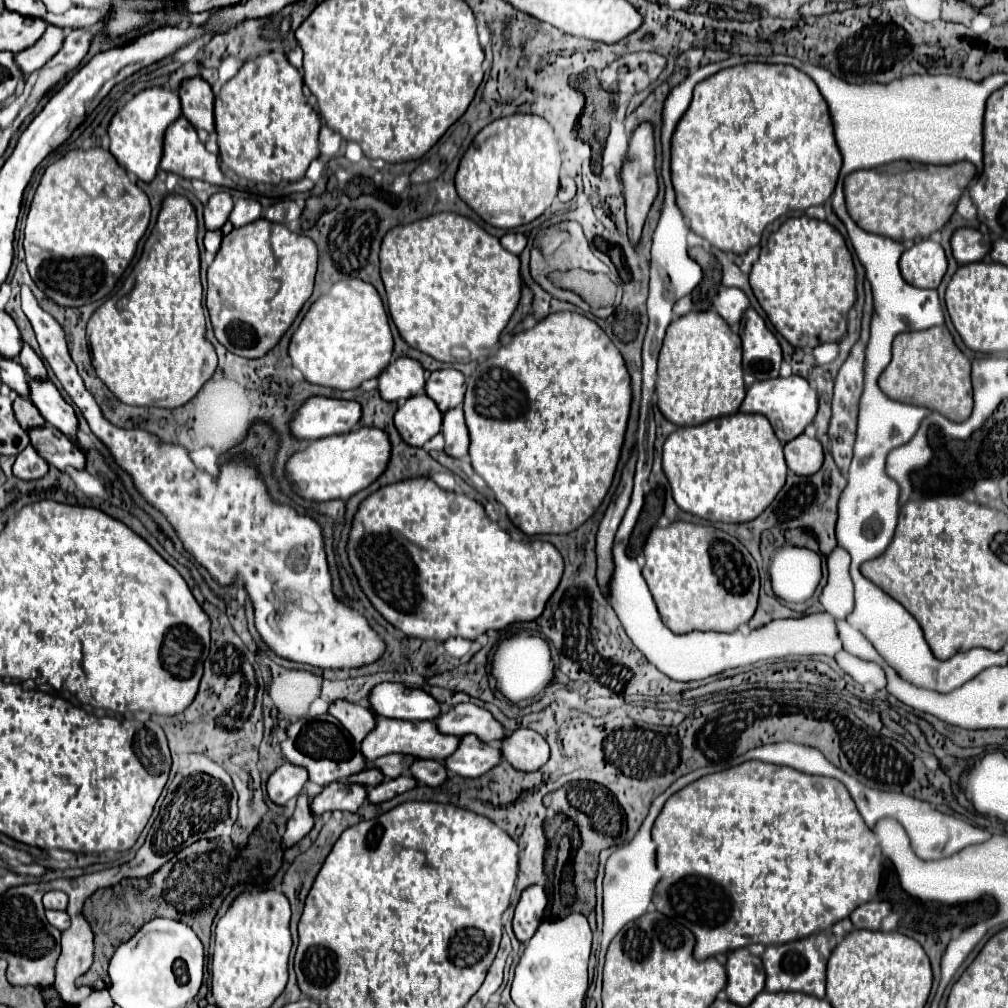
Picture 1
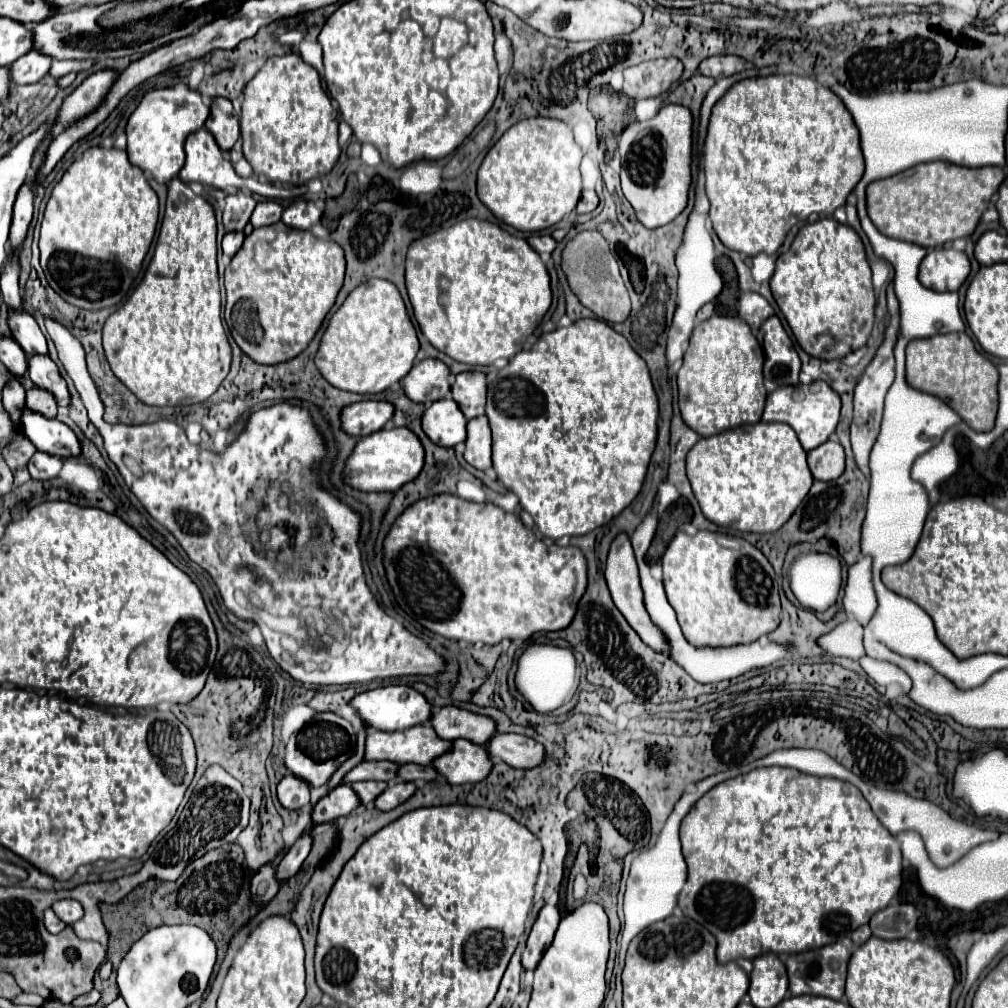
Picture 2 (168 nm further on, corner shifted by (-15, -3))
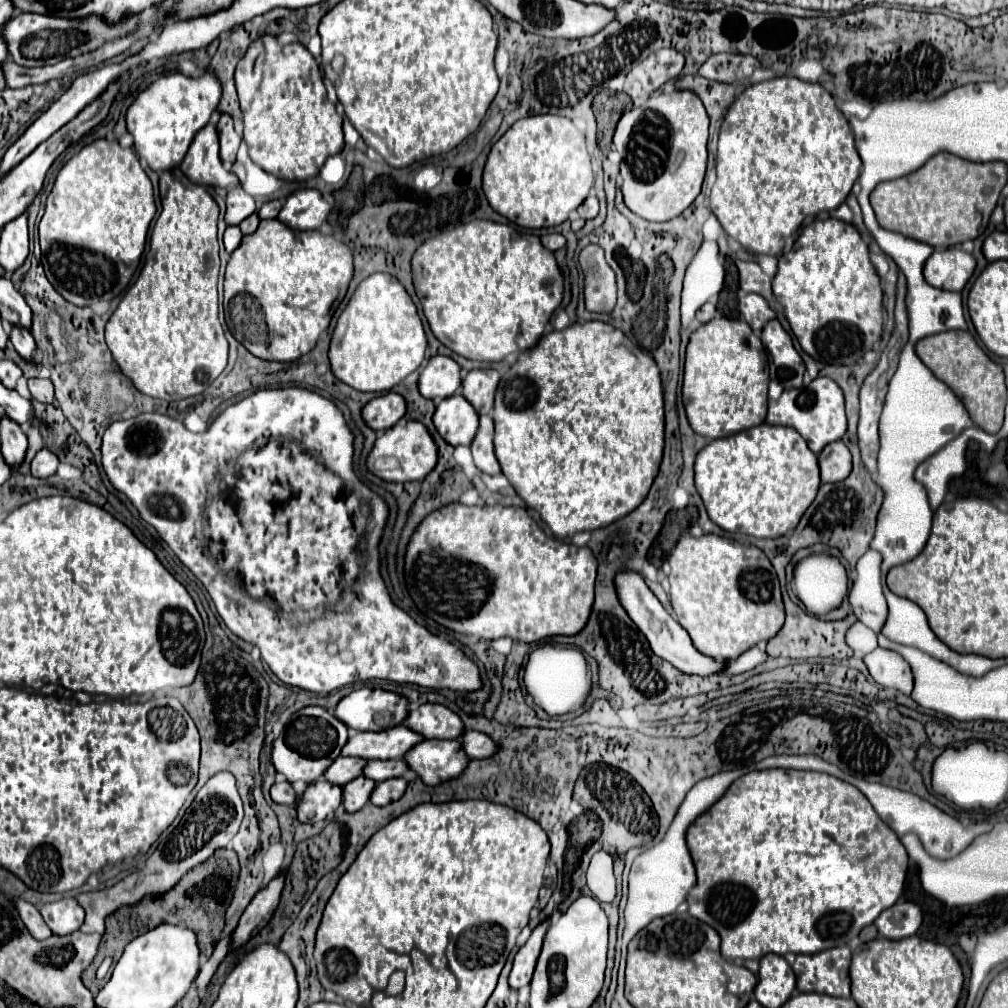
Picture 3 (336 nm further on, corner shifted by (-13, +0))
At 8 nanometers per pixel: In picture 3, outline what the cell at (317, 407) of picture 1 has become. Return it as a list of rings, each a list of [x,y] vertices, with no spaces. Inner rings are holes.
[[[388,392],[384,396],[370,400],[362,410],[366,424],[376,432],[392,428],[404,414],[406,414],[406,400],[396,392]]]

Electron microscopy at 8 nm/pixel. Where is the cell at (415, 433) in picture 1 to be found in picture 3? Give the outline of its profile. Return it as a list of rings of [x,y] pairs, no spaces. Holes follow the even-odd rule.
[[[462,394],[444,398],[432,420],[440,436],[452,446],[470,446],[478,432],[478,412]]]

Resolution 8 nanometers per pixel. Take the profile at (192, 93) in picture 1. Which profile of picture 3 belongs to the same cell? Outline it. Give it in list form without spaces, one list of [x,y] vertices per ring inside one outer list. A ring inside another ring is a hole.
[[[228,114],[220,116],[220,122],[218,122],[216,130],[218,130],[218,136],[220,136],[220,158],[222,158],[222,162],[234,164],[238,146],[242,142],[242,136],[234,130],[232,118]]]

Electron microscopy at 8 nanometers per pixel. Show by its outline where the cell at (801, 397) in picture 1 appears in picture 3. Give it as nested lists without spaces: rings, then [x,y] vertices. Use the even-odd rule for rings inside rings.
[[[816,378],[804,388],[784,390],[778,400],[768,402],[766,422],[796,428],[802,434],[802,438],[808,442],[808,448],[814,454],[820,454],[820,450],[826,444],[836,442],[846,434],[848,424],[846,424],[846,412],[844,412],[844,392],[830,378]]]

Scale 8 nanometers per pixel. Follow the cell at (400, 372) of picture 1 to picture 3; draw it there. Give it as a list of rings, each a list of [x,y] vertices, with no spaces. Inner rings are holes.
[[[448,356],[430,358],[428,366],[420,370],[418,388],[420,394],[430,398],[435,404],[452,396],[462,386],[462,368]]]

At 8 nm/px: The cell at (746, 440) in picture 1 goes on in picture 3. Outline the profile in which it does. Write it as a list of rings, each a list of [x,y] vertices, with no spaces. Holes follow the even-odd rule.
[[[760,424],[728,438],[712,440],[696,458],[696,490],[704,500],[708,516],[714,524],[728,532],[740,532],[756,538],[778,538],[798,526],[804,510],[814,502],[820,486],[818,456],[802,442],[794,428]]]

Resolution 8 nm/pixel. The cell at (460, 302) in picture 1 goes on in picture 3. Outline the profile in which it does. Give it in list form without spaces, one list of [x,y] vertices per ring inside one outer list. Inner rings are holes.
[[[490,220],[458,224],[424,242],[412,258],[412,276],[434,336],[456,354],[478,362],[500,362],[508,354],[534,348],[564,296],[562,270],[540,238]]]

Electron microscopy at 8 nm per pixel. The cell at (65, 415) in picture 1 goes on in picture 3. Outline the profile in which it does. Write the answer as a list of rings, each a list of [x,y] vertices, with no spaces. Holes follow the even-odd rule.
[[[12,326],[12,332],[8,336],[10,344],[16,348],[16,352],[26,358],[26,360],[32,360],[32,354],[36,350],[36,344],[34,344],[34,338],[30,334],[30,330],[22,330],[22,326]]]

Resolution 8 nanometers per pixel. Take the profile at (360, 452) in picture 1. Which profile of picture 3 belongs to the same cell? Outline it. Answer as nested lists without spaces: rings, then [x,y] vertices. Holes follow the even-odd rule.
[[[410,420],[410,422],[398,422],[396,426],[388,428],[386,432],[380,432],[376,438],[376,444],[368,456],[368,468],[382,480],[390,482],[412,482],[412,480],[424,480],[430,470],[434,470],[438,462],[438,446],[434,438],[430,436],[428,428],[422,422]]]

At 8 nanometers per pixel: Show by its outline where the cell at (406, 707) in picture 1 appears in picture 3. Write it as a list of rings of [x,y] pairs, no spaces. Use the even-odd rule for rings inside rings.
[[[360,688],[344,696],[334,716],[352,730],[380,732],[402,724],[408,716],[408,700],[380,688]]]

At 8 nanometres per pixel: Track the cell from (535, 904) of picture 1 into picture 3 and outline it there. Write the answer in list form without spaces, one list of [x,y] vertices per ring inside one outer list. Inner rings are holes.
[[[544,920],[540,926],[536,926],[536,928],[532,930],[530,940],[518,950],[518,954],[516,954],[516,958],[514,958],[514,966],[512,966],[510,978],[508,978],[508,984],[510,984],[512,990],[520,990],[522,986],[526,986],[526,984],[530,982],[548,924],[550,924],[550,920]]]

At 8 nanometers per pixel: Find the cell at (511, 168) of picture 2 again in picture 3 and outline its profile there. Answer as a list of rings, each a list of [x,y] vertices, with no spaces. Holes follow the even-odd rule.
[[[548,114],[528,116],[512,124],[510,130],[492,146],[482,176],[482,188],[490,206],[510,222],[532,230],[558,226],[564,220],[568,220],[568,214],[586,200],[592,184],[594,184],[594,172],[584,134],[572,124],[572,120]]]

